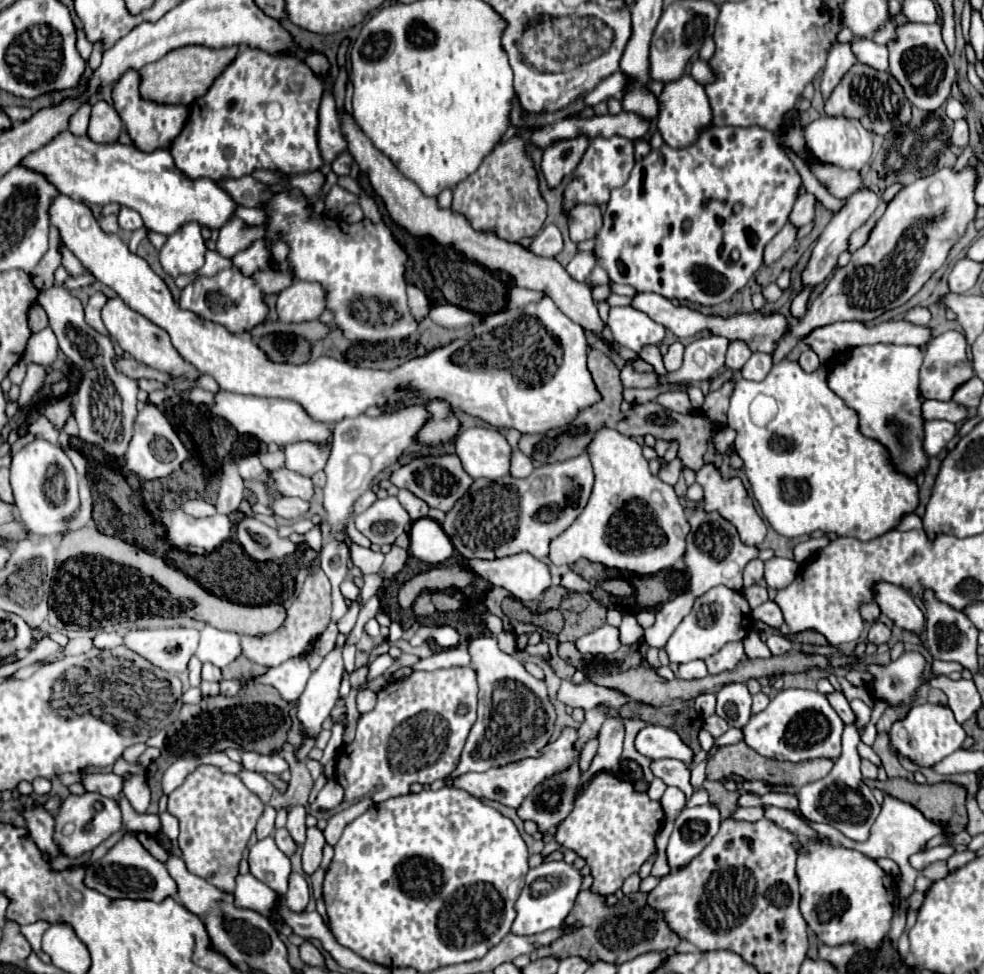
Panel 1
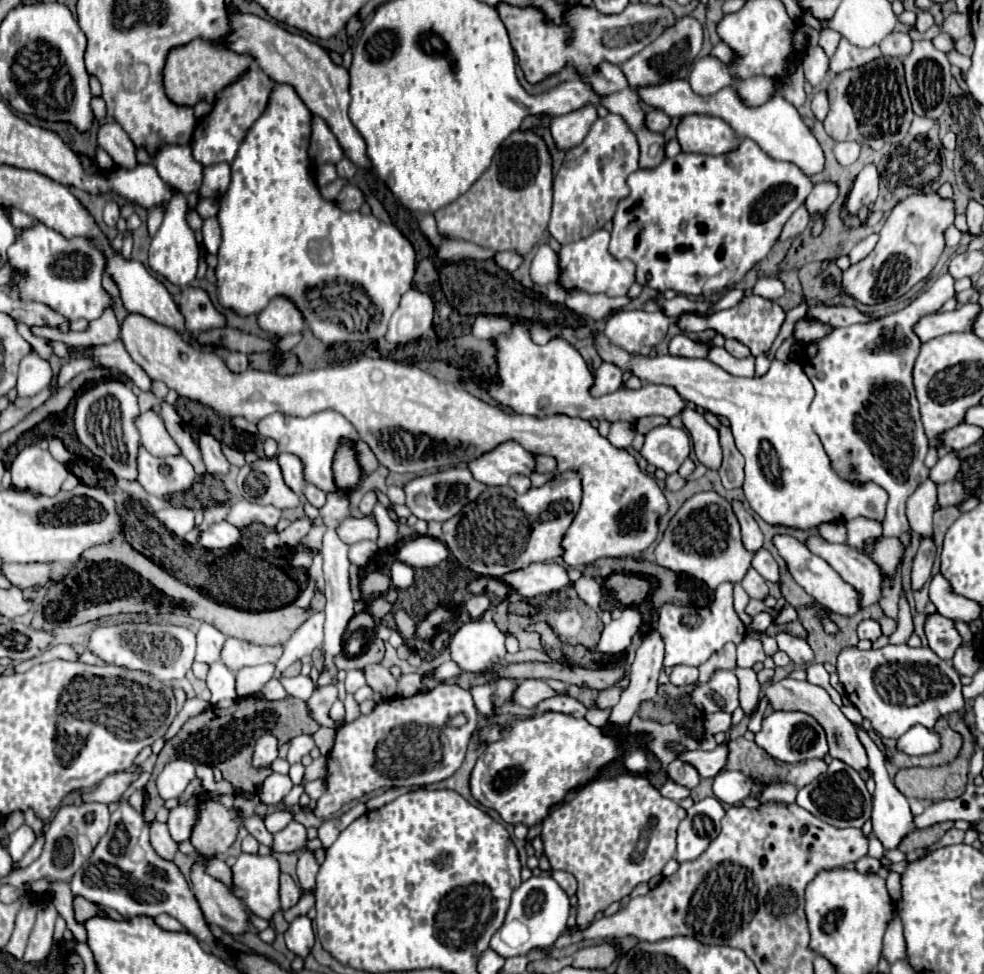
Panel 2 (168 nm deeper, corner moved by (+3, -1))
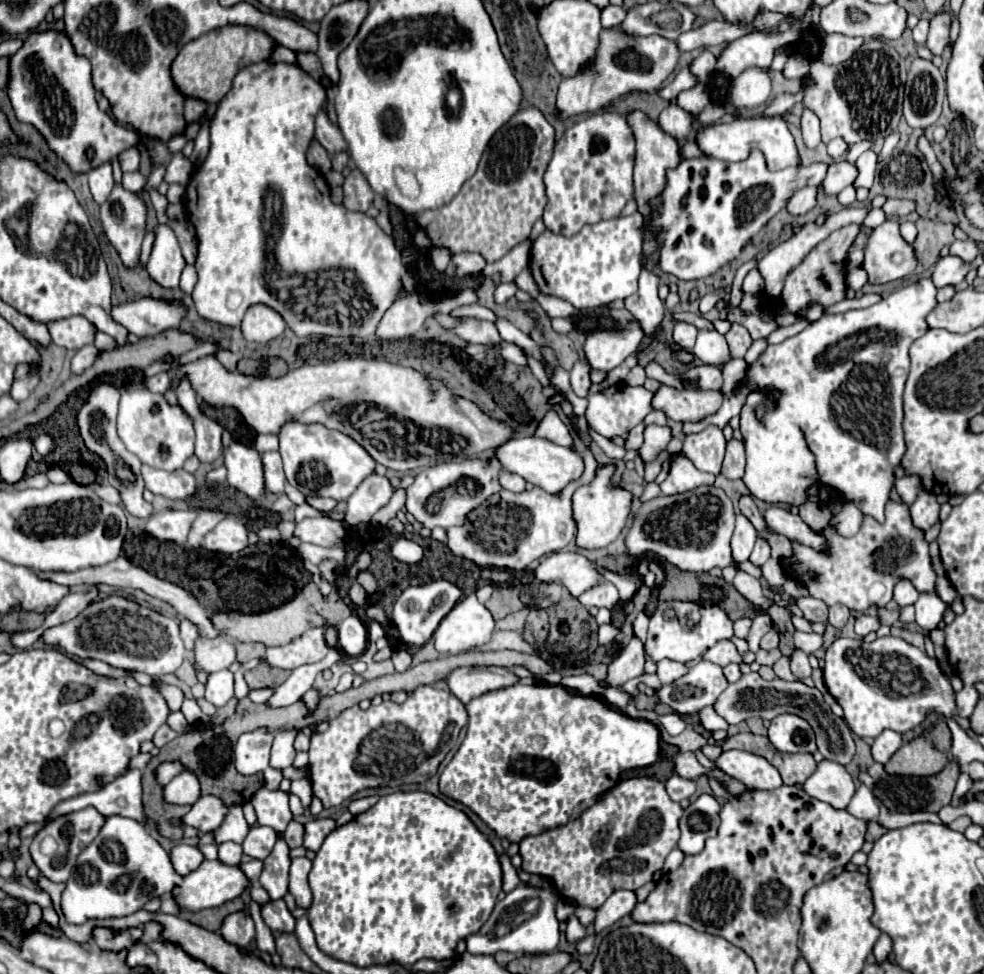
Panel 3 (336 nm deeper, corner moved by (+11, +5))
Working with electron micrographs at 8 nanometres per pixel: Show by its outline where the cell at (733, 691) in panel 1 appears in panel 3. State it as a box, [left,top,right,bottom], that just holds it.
[646,660,728,716]

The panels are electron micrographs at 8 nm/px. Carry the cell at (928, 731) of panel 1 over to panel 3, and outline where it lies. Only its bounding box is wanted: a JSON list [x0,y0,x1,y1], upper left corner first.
[870,730,902,764]

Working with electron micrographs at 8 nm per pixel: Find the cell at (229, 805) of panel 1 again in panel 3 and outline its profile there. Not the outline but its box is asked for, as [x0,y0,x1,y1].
[220,912,254,952]

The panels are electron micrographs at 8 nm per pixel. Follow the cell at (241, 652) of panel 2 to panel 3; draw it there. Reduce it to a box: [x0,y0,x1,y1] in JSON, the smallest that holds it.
[194,636,236,672]

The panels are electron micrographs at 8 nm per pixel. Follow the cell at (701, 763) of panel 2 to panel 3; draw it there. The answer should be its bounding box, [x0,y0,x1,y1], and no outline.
[716,750,782,790]

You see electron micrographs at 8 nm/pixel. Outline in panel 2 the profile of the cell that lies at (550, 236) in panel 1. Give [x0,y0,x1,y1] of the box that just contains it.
[494,250,524,272]

